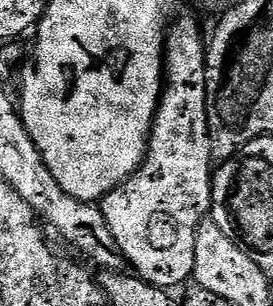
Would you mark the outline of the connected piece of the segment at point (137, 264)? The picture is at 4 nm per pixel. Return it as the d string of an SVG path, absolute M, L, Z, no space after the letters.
M178 16L174 20L165 45L165 71L161 104L157 106L157 118L153 121L153 134L149 139L149 151L141 168L125 184L113 189L101 198L99 204L121 253L142 281L172 290L192 278L195 267L195 241L197 229L206 220L213 200L215 162L209 138L209 120L205 110L207 83L205 82L206 38L201 38L201 25L193 17Z

